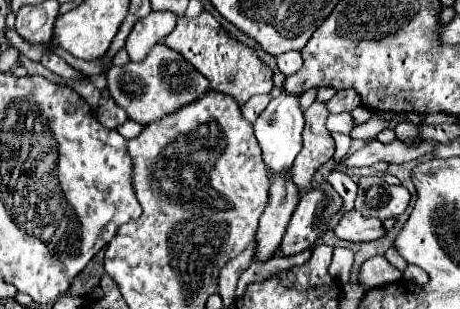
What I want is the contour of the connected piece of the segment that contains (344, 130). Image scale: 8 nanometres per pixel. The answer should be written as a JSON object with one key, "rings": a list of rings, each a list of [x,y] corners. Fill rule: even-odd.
{"rings":[[[341,112],[341,114],[329,114],[327,118],[327,130],[329,132],[341,132],[341,134],[349,134],[353,130],[353,118],[349,112]]]}

